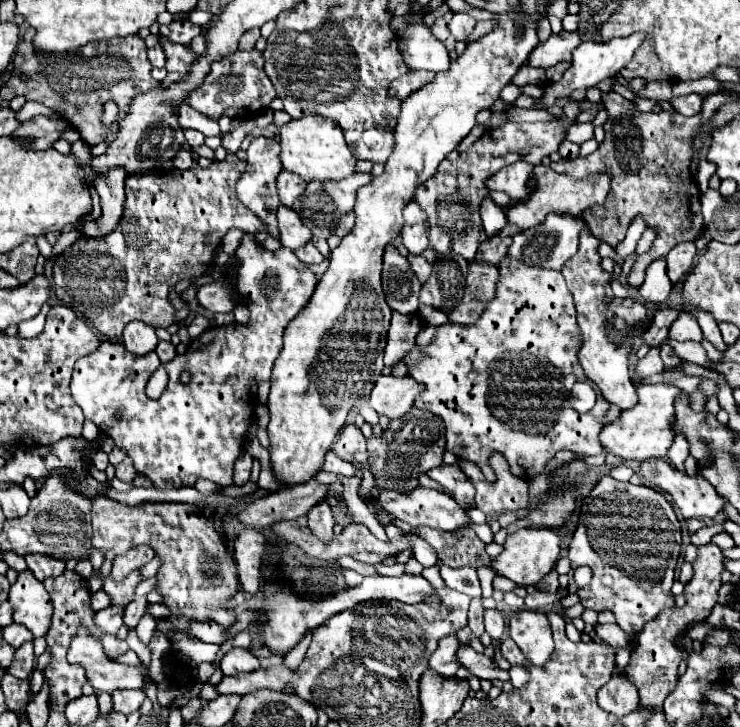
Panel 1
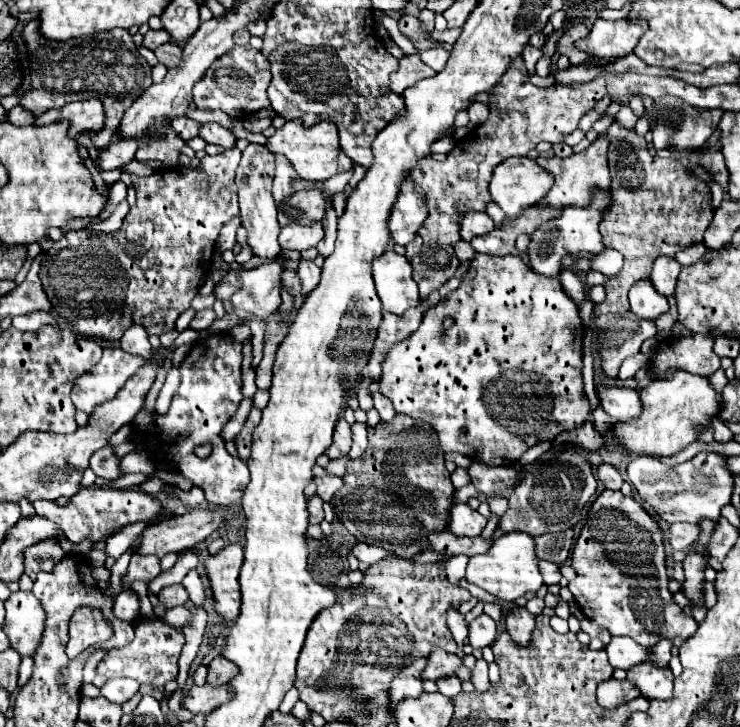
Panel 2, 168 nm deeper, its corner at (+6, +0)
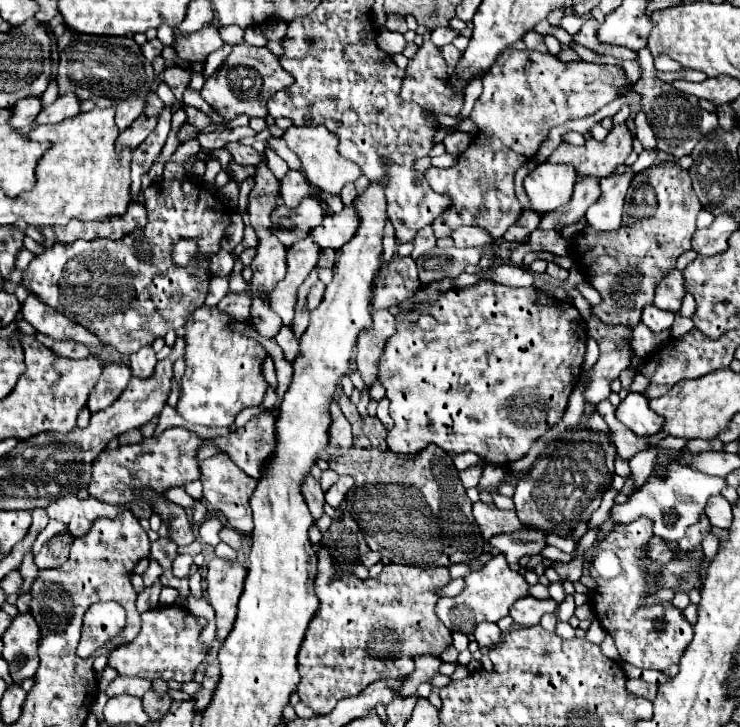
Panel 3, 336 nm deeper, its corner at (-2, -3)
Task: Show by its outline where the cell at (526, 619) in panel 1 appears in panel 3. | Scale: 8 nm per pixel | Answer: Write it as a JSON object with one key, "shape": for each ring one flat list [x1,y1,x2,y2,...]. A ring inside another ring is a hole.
{"shape":[[531,595,519,599,517,603,513,603,513,607,509,609,509,615,513,617,513,621,521,627,531,627,537,625,543,617,543,613,553,613,557,609,557,603,553,599,535,599]]}

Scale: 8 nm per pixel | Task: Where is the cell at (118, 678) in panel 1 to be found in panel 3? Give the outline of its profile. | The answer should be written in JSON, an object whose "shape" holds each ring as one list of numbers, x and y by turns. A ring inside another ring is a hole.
{"shape":[[179,605,155,607,143,613,143,625,133,641,133,645,117,647,109,655,109,667,113,667,119,675,127,677,143,677,143,679,175,679,179,683,193,681,197,665,205,659,205,649,199,643,201,627,195,617]]}

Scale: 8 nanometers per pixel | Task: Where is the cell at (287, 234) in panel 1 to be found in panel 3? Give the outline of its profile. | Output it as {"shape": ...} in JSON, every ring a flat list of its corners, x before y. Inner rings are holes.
{"shape":[[345,207,341,215,327,215,321,225,313,227,307,237,317,243,321,249,339,249,343,247,353,235,355,227,359,225,359,219,355,219,355,209]]}

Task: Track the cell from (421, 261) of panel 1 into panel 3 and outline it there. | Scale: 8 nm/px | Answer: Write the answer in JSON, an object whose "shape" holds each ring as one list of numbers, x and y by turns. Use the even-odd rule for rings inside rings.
{"shape":[[423,227,417,233,417,237,413,239,413,251,411,257,416,260,420,256,436,256,436,237,431,231,431,227]]}

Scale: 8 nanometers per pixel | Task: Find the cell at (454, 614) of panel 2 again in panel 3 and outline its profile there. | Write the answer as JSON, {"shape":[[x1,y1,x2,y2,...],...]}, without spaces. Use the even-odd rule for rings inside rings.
{"shape":[[497,553,481,569,477,569,465,577,465,589,461,595,441,597,435,607,435,613,445,623,447,629,471,635,475,631,475,627,483,621,497,623,501,617,505,617,509,613,509,607,515,601,523,599,525,595,529,595,529,583,525,581,525,577,519,571,511,569,511,565,503,553]]}

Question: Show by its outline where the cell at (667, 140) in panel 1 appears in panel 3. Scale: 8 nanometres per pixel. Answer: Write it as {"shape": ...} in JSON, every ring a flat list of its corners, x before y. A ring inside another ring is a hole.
{"shape":[[673,159,637,173,627,199,639,211,625,217,621,229,611,231,609,237,603,237,603,233,587,233,583,229,577,235,579,247,575,253,581,257,581,267,589,275,591,285,603,297,603,303,593,307,593,315,607,325,623,323,635,327,643,307,653,303,659,275,671,271,677,257,691,249,691,237,697,229,695,219,703,205,693,191,689,171,681,169]]}

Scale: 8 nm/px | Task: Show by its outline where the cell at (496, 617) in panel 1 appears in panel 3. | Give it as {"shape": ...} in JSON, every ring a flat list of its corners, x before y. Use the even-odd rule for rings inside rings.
{"shape":[[481,623,475,631,475,641,479,643,481,649,491,649,493,645,499,643,501,639,501,629,497,627,497,623]]}

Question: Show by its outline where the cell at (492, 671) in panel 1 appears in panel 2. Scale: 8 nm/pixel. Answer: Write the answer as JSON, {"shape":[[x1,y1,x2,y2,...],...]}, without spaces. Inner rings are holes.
{"shape":[[433,648,427,658,427,668,423,668,423,680,437,680,443,676,453,676,461,666,461,658,449,654,441,648]]}

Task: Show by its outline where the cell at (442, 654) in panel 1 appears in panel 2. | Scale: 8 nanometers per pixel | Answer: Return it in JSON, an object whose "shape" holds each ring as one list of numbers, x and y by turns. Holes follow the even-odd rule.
{"shape":[[417,658,417,660,413,660,409,666,405,666,405,668,393,678,391,688,389,688,389,700,391,700,391,708,393,708,393,710,395,710,395,706,397,706,401,700,405,700,405,698,409,698,409,696,417,698,417,696,423,694,423,688,421,688,421,684,423,684,423,680,421,680,421,670,425,668,425,664,427,664,427,658]]}

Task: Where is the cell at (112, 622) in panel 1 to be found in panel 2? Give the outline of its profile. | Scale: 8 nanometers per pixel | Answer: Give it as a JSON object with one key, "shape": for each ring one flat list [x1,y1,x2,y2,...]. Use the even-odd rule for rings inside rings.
{"shape":[[123,590,121,594,115,596,115,616,119,620,127,620,127,622,133,622,137,616,139,616,139,596,135,592,129,592,129,590]]}

